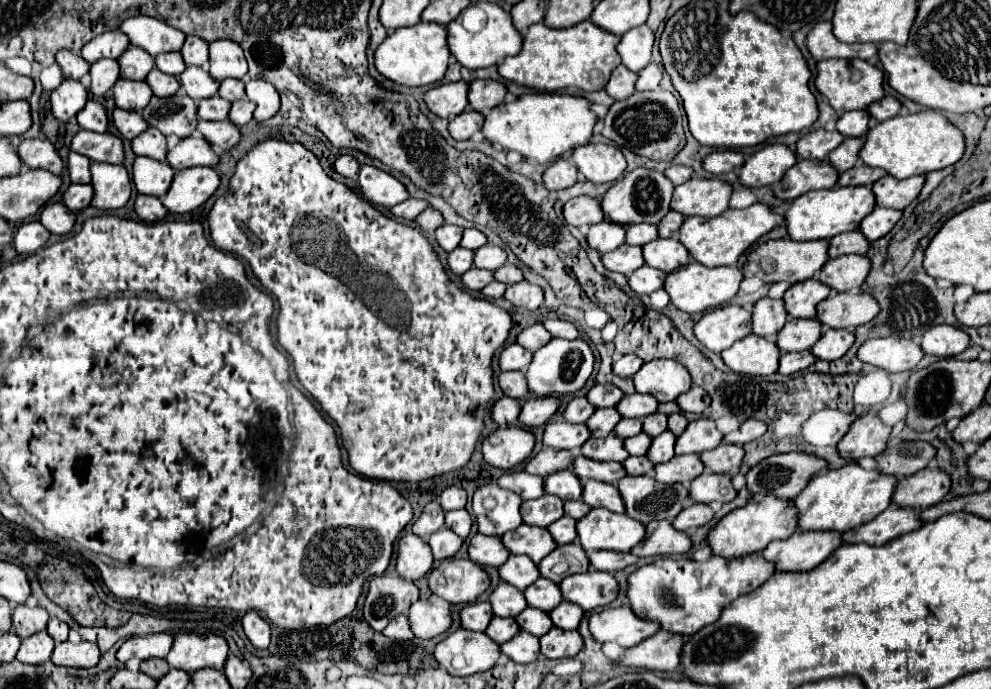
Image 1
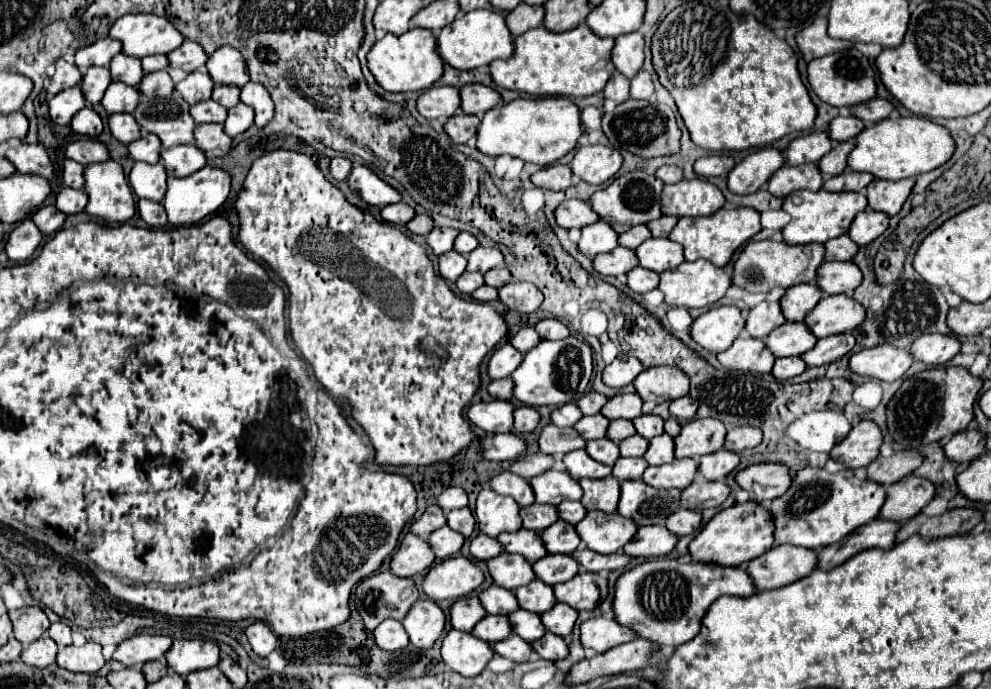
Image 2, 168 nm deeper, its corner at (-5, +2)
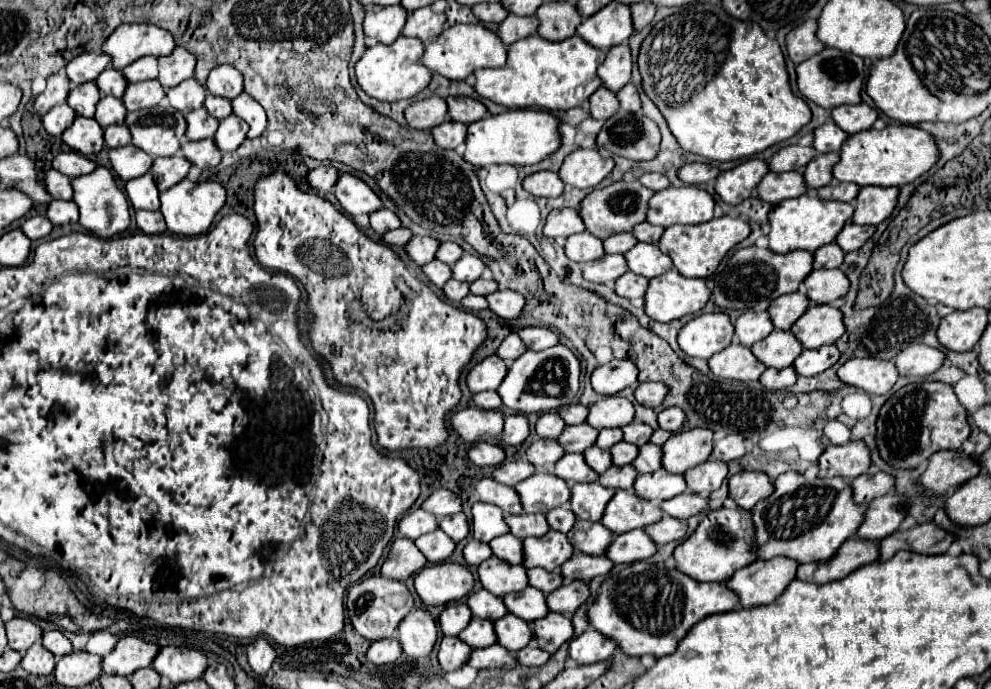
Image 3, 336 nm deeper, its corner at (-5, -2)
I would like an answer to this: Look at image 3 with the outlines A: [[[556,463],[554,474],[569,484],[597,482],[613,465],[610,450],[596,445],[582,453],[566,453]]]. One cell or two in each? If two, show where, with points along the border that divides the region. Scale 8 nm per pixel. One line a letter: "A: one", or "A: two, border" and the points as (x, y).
A: two, border (582, 452), (585, 461), (599, 475)

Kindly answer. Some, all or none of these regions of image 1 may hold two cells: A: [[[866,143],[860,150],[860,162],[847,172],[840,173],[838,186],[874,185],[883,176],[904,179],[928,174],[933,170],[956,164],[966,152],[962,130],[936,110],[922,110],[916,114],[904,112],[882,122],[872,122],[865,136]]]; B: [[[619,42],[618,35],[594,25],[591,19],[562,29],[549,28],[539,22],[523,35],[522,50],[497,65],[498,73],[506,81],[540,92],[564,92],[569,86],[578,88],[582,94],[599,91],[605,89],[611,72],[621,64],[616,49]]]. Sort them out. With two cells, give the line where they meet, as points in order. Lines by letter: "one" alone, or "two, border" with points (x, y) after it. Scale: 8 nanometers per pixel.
A: two, border (860, 162), (866, 163), (871, 167), (881, 167), (888, 174)
B: one

